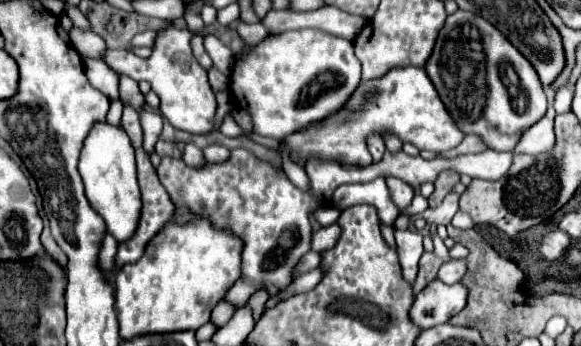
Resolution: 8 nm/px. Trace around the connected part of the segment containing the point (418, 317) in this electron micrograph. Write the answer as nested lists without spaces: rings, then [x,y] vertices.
[[[432,280],[422,292],[416,294],[410,308],[410,320],[420,330],[448,322],[466,306],[466,288],[462,284],[444,284]]]

